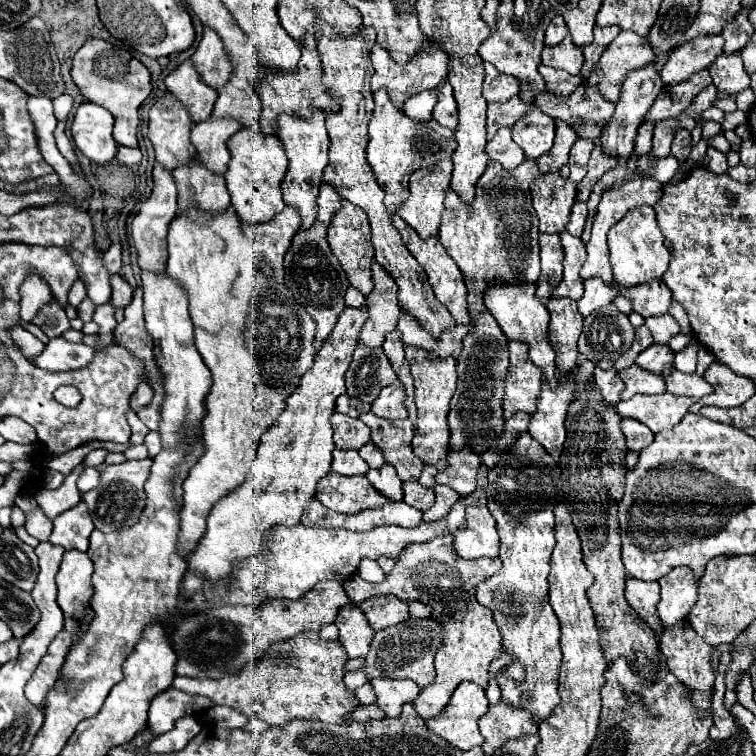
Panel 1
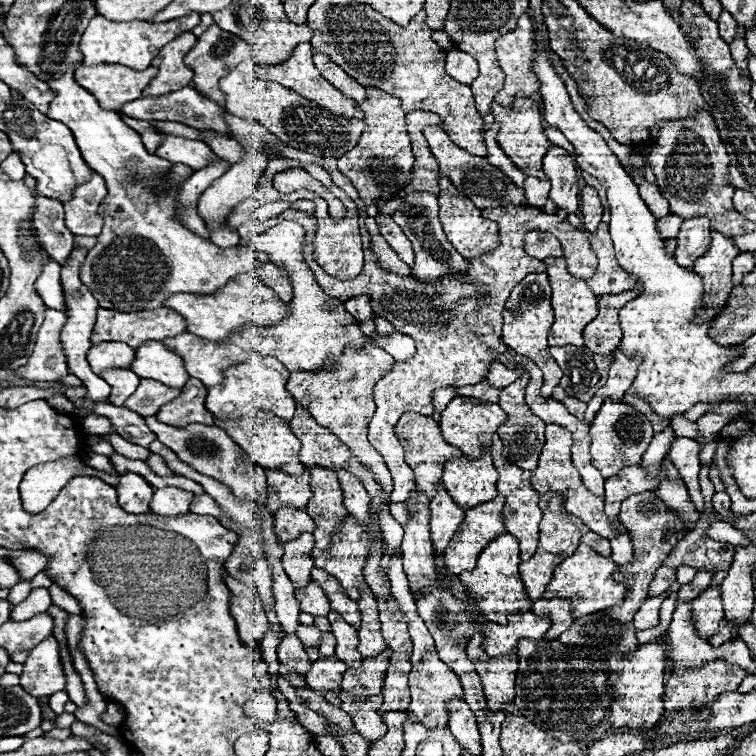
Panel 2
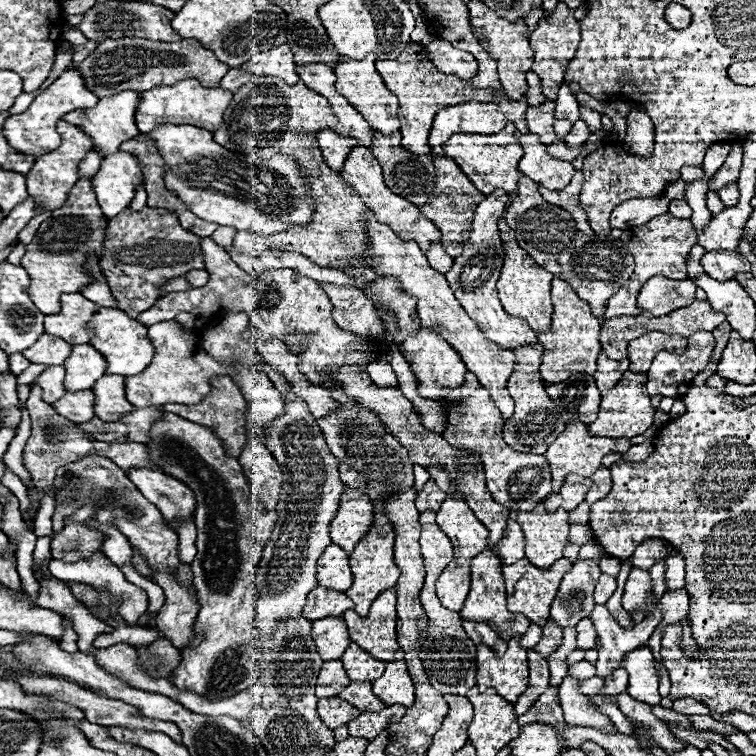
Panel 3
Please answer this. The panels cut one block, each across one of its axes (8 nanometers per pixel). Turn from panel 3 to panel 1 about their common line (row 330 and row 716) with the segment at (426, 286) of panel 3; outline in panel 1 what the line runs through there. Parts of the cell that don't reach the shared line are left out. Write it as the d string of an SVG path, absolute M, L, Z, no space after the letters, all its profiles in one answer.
M462 682L452 696L446 712L434 720L426 720L430 732L442 736L462 750L482 746L484 738L478 730L478 718L488 712L488 698L484 688L474 682Z

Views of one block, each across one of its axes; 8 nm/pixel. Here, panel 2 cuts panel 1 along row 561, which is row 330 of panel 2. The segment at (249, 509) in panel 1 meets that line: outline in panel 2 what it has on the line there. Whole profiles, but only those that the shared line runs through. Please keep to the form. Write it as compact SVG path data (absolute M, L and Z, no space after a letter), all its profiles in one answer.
M240 274L232 278L222 290L210 296L194 296L194 294L174 294L164 302L166 308L176 310L188 322L188 332L206 338L206 340L226 340L230 334L244 330L246 326L272 326L282 322L290 310L288 304L278 298L278 294L264 286L254 274Z

